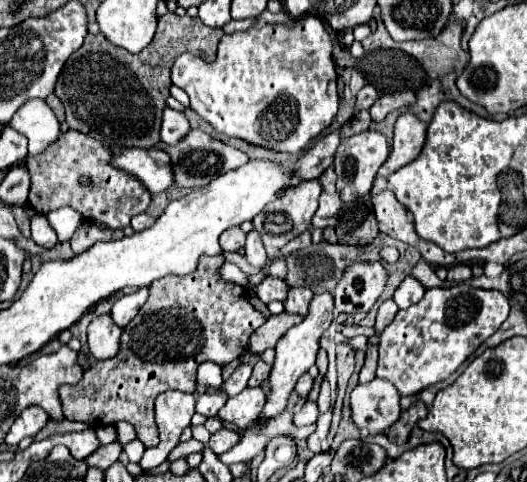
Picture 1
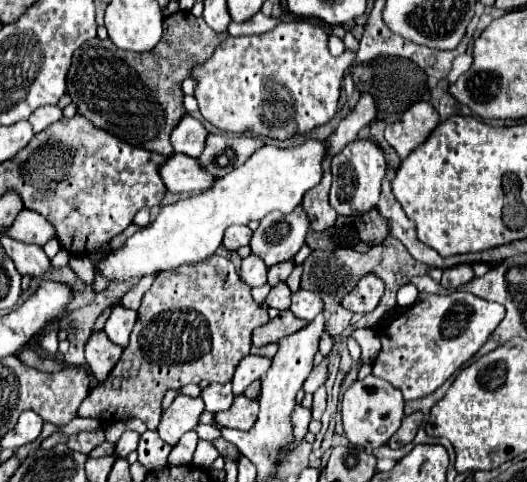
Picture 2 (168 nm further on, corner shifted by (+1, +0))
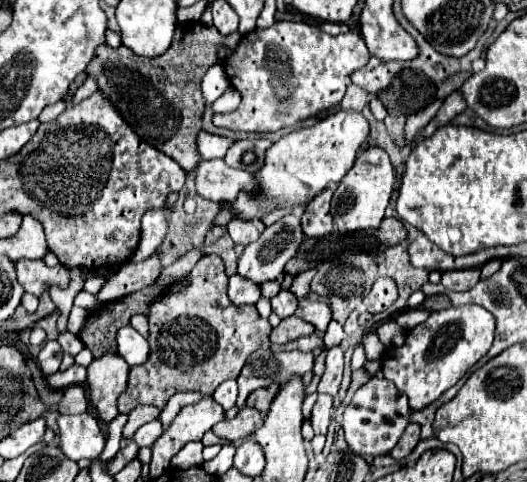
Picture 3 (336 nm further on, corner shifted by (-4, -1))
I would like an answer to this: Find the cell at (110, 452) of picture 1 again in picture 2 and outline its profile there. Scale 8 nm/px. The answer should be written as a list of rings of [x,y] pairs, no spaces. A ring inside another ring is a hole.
[[[124,432],[122,438],[114,446],[114,456],[116,458],[126,458],[132,450],[136,450],[138,438],[140,438],[140,434],[136,434],[136,432]]]

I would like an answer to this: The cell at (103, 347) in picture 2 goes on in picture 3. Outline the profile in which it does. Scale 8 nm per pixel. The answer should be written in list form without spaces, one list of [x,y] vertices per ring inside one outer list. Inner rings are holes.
[[[105,353],[87,367],[87,393],[99,419],[111,423],[117,415],[117,399],[127,389],[129,365],[117,353]]]

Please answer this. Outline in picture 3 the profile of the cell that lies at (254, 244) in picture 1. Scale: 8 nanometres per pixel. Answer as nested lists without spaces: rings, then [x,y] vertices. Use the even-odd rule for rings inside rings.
[[[231,275],[229,277],[229,285],[227,285],[227,293],[229,299],[233,301],[233,305],[241,307],[241,305],[255,305],[261,297],[261,289],[257,283],[247,281],[239,275]]]

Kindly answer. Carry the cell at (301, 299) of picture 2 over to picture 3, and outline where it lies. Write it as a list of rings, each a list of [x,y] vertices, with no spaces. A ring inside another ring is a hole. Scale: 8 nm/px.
[[[301,299],[299,307],[295,311],[297,317],[309,321],[317,331],[325,331],[329,321],[331,321],[331,309],[323,301],[311,301],[311,299]]]

